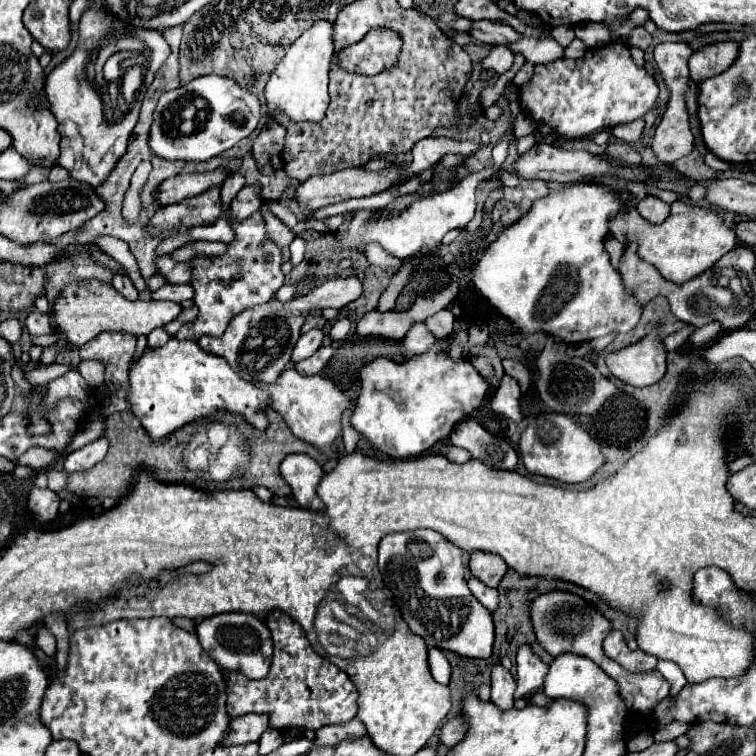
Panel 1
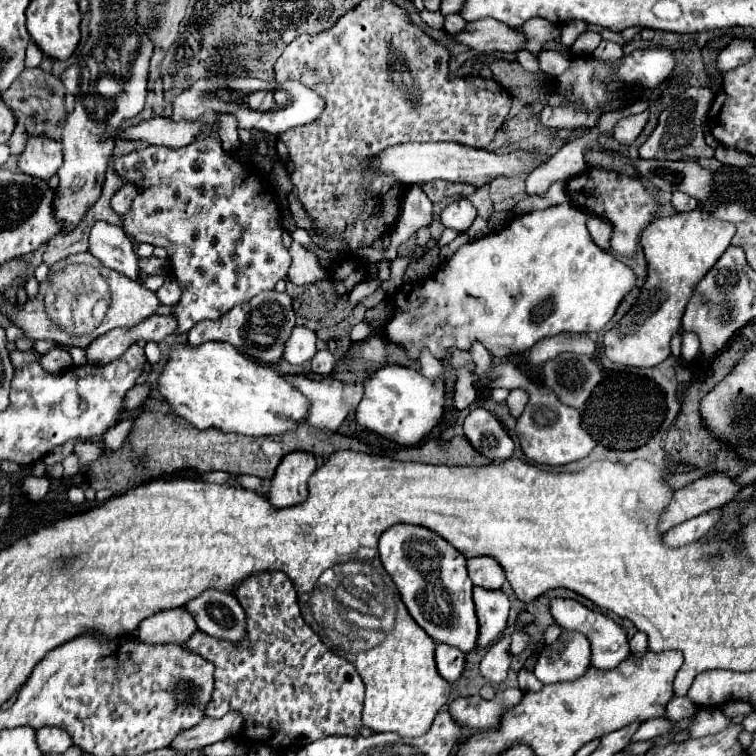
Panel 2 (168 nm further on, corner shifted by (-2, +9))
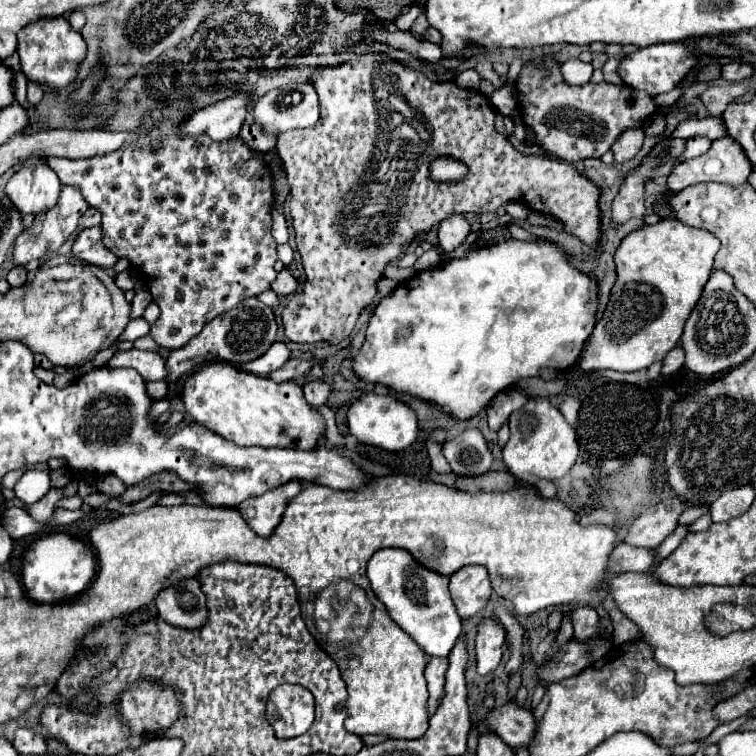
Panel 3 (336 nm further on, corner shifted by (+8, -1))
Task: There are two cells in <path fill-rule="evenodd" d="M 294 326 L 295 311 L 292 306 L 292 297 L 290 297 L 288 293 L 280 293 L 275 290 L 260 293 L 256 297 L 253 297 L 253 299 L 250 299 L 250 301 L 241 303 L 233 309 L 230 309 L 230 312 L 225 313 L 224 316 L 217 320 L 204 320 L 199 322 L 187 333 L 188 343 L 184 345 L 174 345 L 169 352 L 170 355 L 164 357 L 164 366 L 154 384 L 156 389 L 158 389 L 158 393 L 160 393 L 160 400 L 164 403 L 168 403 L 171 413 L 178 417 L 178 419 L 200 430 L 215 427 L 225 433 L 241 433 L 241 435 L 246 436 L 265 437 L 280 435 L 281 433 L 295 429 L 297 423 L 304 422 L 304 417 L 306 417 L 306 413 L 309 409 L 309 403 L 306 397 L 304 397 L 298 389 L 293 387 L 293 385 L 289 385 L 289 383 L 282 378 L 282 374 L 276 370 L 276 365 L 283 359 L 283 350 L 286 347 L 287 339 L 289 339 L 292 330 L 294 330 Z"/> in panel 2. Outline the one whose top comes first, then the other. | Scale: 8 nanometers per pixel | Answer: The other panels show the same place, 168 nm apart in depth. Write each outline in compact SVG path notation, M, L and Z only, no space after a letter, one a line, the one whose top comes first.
M265 291L241 303L217 320L204 320L194 325L188 334L188 344L202 345L207 341L228 342L242 355L261 365L276 367L283 359L283 350L295 326L295 311L290 294Z
M228 342L174 345L154 386L178 419L196 429L215 427L225 433L253 437L280 435L304 422L309 409L306 397L289 385L276 367L250 360Z

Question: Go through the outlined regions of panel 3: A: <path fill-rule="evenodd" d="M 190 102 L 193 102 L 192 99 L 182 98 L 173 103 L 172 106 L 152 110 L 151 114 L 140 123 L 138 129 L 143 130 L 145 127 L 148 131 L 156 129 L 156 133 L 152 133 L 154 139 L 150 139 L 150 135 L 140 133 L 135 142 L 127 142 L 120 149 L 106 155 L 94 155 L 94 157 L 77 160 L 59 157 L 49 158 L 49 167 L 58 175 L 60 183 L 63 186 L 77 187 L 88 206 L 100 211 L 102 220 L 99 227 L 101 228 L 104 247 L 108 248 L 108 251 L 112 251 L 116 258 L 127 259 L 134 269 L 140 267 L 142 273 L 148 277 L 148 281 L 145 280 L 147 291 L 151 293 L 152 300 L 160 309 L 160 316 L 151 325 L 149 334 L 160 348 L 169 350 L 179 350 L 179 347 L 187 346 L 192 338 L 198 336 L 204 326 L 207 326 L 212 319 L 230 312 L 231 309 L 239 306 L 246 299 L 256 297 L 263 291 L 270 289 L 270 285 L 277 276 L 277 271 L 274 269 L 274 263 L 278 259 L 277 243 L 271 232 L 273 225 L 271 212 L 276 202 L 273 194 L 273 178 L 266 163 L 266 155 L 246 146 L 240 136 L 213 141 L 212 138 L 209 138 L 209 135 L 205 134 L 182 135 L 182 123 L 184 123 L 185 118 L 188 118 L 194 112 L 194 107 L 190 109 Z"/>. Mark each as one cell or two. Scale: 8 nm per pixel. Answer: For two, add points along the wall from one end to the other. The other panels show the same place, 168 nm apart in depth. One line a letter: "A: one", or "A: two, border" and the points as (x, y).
A: one

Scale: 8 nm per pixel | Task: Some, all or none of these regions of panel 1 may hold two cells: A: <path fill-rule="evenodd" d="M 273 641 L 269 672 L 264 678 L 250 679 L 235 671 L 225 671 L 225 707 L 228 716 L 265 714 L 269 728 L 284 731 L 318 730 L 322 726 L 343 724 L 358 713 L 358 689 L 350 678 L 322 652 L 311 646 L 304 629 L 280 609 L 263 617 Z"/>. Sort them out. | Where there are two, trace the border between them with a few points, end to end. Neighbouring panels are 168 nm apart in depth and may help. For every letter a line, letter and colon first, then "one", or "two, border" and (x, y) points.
A: one

